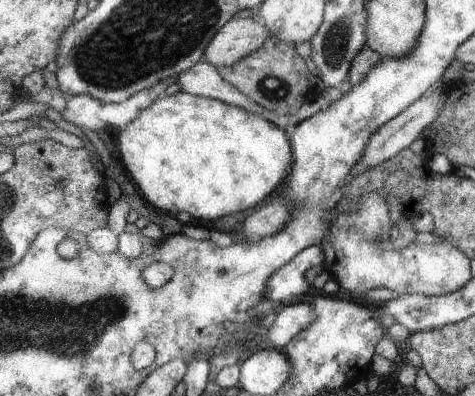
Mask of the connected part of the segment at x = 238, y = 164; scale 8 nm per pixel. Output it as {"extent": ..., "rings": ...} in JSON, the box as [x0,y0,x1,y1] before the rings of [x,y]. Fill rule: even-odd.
{"extent":[110,91,294,222],"rings":[[[184,91],[168,97],[160,96],[148,108],[142,109],[126,129],[110,130],[110,133],[113,140],[114,155],[124,169],[130,185],[136,188],[136,194],[145,203],[153,206],[159,212],[174,217],[182,211],[190,214],[190,217],[202,219],[202,221],[214,222],[222,219],[222,217],[226,219],[226,215],[252,209],[258,203],[262,203],[268,195],[272,195],[272,191],[280,183],[286,183],[288,173],[290,173],[290,169],[292,168],[292,161],[294,161],[292,159],[292,141],[290,141],[288,133],[284,129],[280,129],[275,123],[272,123],[270,119],[266,119],[264,115],[250,113],[250,111],[246,111],[242,107],[236,107],[216,99],[197,97]]]}

